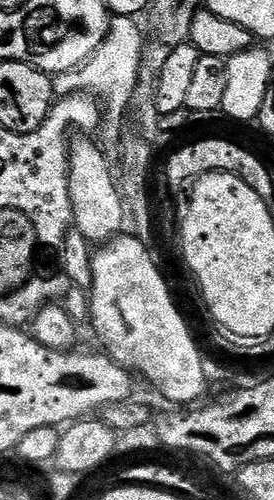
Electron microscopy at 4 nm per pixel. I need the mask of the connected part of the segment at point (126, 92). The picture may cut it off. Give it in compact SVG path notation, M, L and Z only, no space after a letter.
M114 16L104 42L82 67L70 72L59 72L52 78L55 95L61 98L74 92L91 92L104 103L105 117L107 114L114 122L121 121L139 78L140 54L143 52L145 35L138 23L135 17Z

